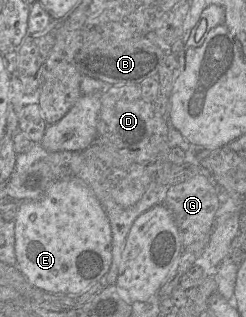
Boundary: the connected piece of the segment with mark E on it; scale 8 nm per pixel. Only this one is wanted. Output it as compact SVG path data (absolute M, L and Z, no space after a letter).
M64 177L38 198L18 202L16 266L29 283L50 294L78 295L108 272L112 261L110 222L101 202L82 180Z

